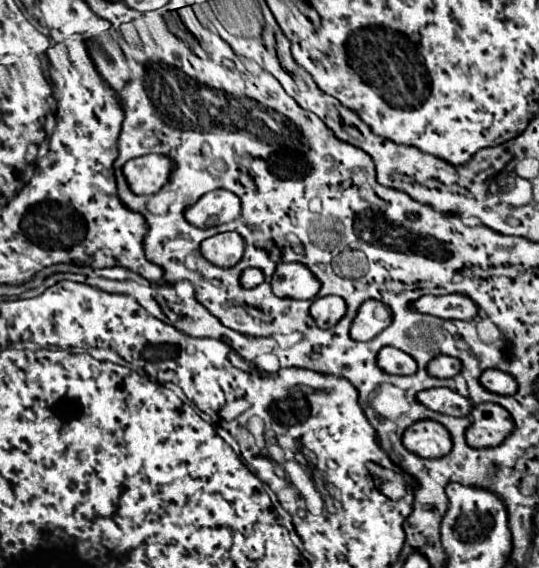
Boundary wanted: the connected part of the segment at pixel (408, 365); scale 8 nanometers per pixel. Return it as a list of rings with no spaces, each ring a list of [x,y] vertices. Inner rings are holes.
[[[385,346],[379,350],[377,366],[387,374],[399,374],[399,376],[409,376],[417,372],[415,360],[403,350],[397,350],[393,346]]]

